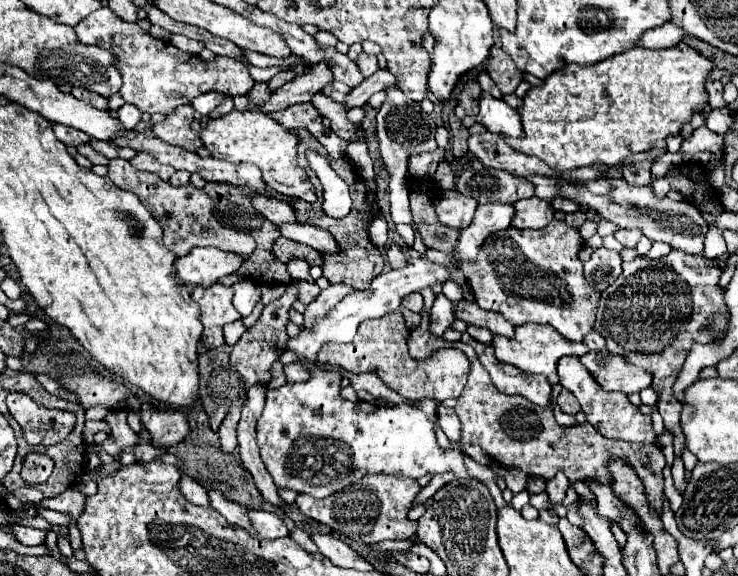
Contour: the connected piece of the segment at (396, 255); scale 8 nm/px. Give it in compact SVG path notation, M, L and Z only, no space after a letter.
M398 244L390 246L390 250L386 250L386 258L388 258L388 266L392 270L400 270L406 266L406 250L400 248Z

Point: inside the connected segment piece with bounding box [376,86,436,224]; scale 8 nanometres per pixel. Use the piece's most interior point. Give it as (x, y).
(403, 129)

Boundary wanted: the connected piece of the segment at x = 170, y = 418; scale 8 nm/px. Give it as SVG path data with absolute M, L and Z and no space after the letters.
M142 404L140 416L144 428L152 436L150 444L160 450L176 446L186 438L190 430L186 416L180 410L164 410L164 408L154 408L150 404Z

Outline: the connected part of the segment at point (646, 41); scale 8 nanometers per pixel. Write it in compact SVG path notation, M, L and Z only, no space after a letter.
M664 24L662 28L652 28L650 32L644 32L640 40L636 42L636 48L648 48L648 50L662 50L662 48L674 48L684 40L686 32L676 24Z

